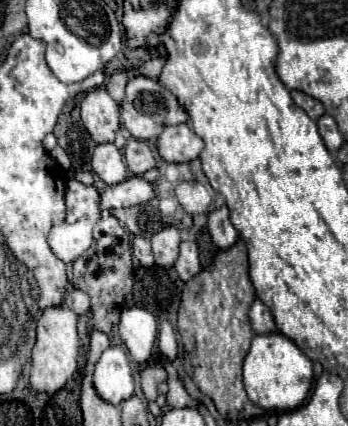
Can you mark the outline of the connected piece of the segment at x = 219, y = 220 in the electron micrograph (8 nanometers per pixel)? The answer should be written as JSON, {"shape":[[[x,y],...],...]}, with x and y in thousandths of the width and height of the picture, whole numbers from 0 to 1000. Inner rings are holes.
{"shape":[[[629,486],[612,500],[601,500],[601,547],[629,585],[658,585],[687,561],[687,542],[658,519],[652,486]]]}

